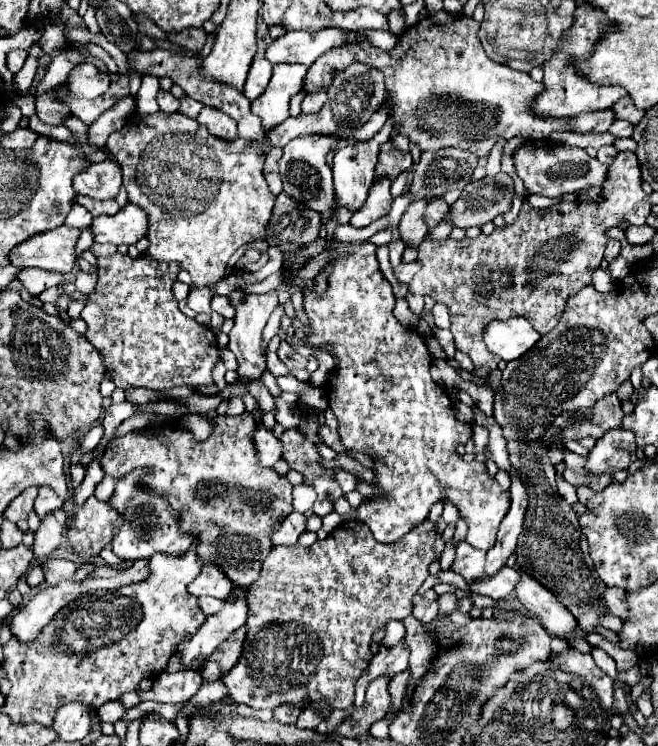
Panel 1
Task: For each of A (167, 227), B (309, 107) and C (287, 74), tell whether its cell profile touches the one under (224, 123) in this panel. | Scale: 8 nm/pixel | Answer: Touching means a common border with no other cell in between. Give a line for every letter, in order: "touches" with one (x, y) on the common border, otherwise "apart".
A: touches (213, 134)
B: apart
C: apart

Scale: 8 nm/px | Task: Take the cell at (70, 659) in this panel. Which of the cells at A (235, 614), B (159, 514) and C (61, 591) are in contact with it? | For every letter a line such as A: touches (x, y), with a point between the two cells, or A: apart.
A: touches (190, 636)
B: touches (174, 554)
C: touches (47, 625)

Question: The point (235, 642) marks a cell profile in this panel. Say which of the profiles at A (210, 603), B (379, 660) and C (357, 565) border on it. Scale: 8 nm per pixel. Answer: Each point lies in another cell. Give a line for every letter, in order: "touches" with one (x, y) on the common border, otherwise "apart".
A: apart
B: apart
C: touches (241, 651)

